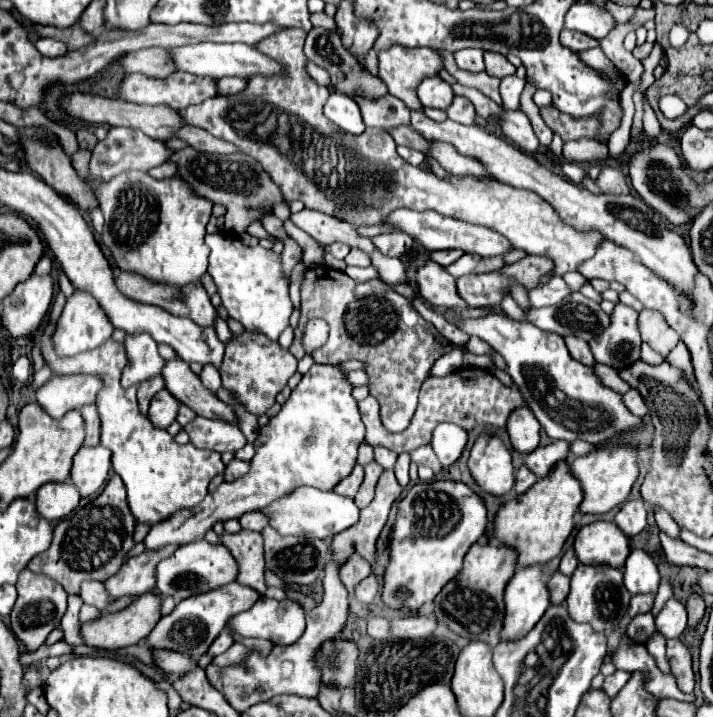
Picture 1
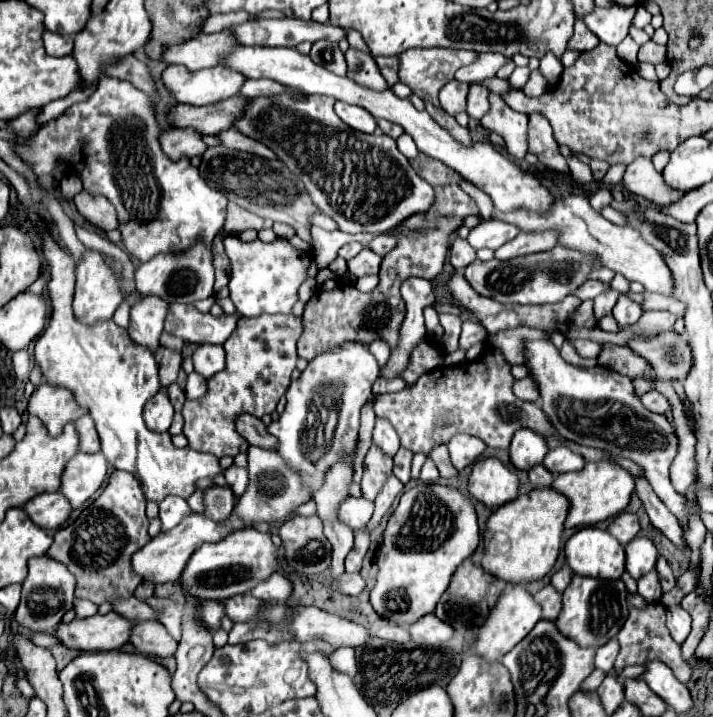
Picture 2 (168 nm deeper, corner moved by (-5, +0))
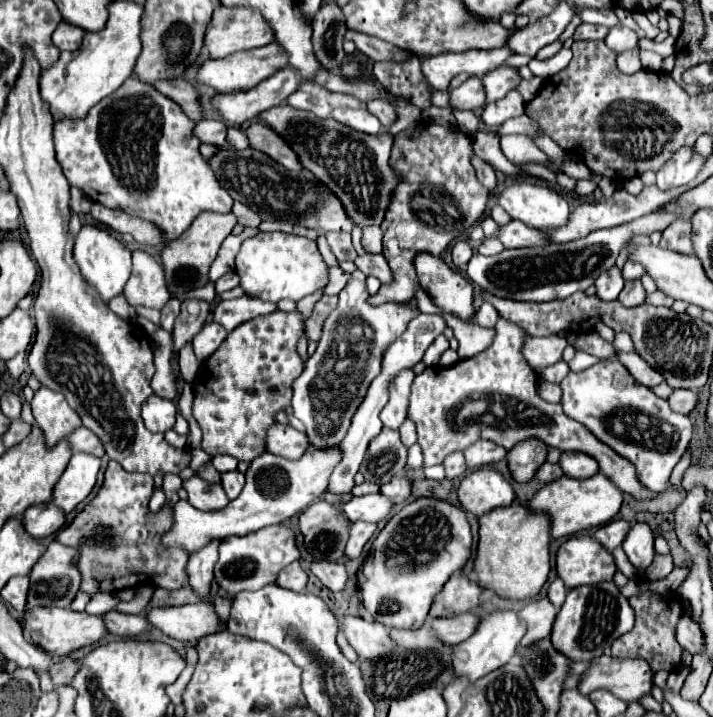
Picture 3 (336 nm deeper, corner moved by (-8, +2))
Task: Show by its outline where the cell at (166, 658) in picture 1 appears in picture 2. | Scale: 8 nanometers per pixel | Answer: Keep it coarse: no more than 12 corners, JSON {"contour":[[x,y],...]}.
{"contour":[[139,621],[133,647],[145,657],[173,657],[177,641],[159,621]]}

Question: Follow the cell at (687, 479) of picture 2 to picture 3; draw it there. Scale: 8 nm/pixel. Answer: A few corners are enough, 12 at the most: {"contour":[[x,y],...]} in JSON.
{"contour":[[616,351],[624,367],[644,385],[654,387],[658,375],[636,351]]}

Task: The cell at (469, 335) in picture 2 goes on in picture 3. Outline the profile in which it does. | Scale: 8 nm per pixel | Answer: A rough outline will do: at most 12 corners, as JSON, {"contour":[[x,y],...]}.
{"contour":[[490,303],[474,315],[474,323],[480,327],[494,327],[498,321],[496,309]]}

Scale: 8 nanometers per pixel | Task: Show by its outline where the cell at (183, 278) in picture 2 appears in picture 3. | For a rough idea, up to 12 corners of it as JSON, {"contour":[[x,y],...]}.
{"contour":[[202,211],[162,251],[170,293],[208,281],[234,213]]}

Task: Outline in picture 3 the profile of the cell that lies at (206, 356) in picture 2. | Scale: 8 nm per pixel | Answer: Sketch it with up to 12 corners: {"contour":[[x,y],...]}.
{"contour":[[206,323],[192,345],[198,361],[226,339],[222,325]]}

